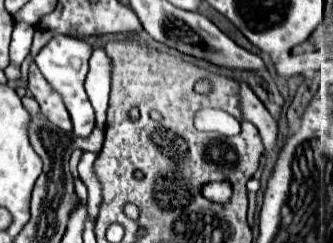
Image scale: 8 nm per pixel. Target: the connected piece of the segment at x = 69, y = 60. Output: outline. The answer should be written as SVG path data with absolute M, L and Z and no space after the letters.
M56 34L38 54L36 54L36 66L40 68L40 72L46 76L46 80L50 82L50 86L62 94L64 104L68 108L68 114L72 118L74 124L74 134L78 138L88 138L90 132L94 130L94 112L92 112L92 104L84 92L84 78L88 72L88 58L92 54L92 46L88 42L84 42L82 38L72 38L72 36L62 36Z

